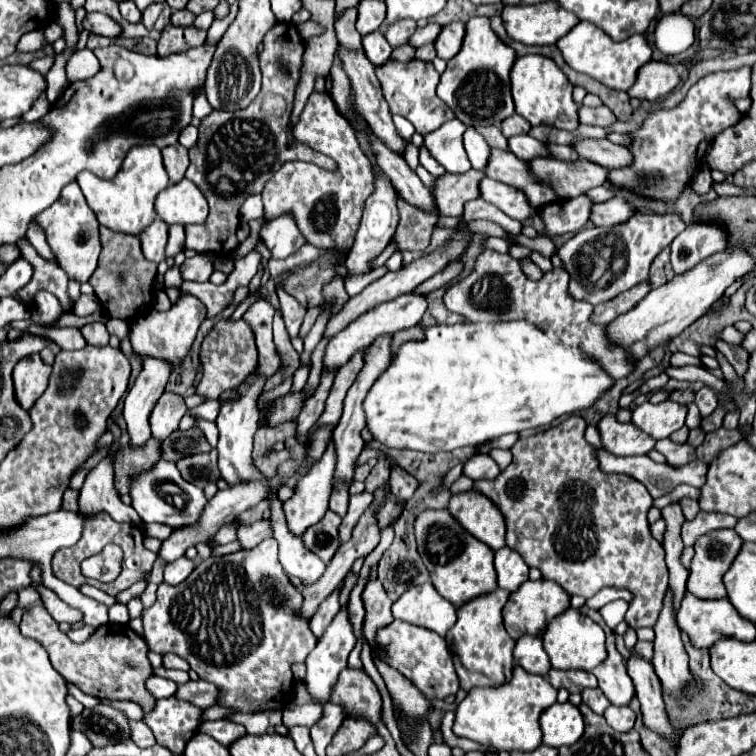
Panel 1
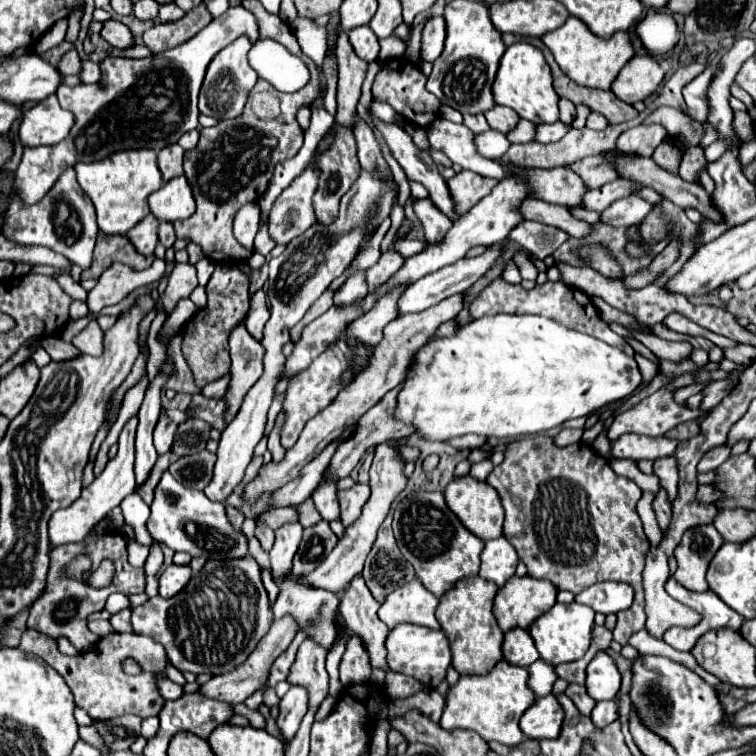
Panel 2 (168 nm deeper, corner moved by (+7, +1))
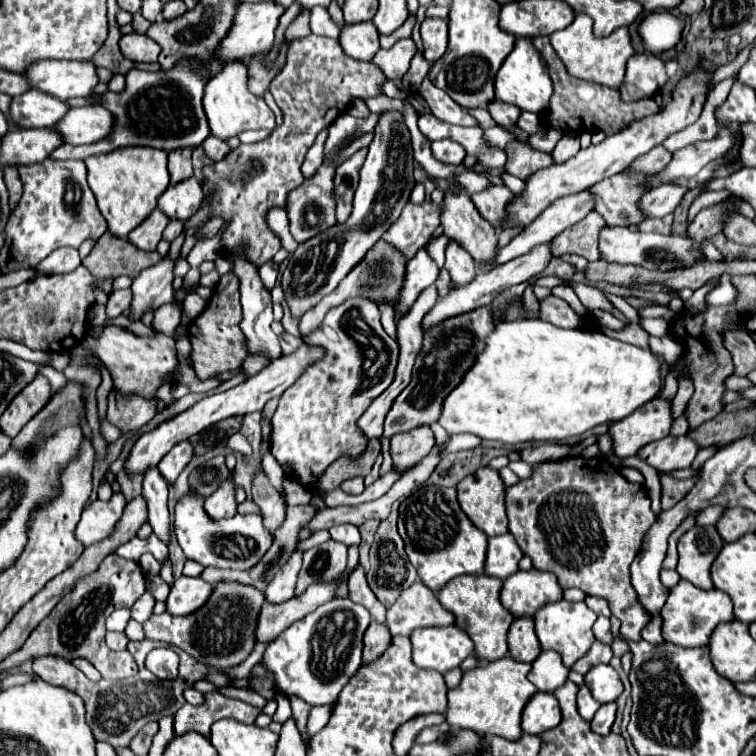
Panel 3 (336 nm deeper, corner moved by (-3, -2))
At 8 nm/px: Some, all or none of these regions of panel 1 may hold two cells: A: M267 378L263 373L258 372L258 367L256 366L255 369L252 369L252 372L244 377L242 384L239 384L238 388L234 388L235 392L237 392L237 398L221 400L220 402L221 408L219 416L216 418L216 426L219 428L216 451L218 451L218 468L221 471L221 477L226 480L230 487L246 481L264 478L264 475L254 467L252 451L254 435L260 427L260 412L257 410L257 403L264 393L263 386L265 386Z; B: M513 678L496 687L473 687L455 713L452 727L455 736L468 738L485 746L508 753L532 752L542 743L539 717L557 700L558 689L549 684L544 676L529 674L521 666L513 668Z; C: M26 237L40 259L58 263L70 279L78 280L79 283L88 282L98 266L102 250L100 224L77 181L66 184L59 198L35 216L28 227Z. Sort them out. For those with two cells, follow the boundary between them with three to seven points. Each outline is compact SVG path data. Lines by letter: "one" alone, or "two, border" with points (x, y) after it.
A: one
B: one
C: two, border (34, 221), (55, 255), (56, 262)

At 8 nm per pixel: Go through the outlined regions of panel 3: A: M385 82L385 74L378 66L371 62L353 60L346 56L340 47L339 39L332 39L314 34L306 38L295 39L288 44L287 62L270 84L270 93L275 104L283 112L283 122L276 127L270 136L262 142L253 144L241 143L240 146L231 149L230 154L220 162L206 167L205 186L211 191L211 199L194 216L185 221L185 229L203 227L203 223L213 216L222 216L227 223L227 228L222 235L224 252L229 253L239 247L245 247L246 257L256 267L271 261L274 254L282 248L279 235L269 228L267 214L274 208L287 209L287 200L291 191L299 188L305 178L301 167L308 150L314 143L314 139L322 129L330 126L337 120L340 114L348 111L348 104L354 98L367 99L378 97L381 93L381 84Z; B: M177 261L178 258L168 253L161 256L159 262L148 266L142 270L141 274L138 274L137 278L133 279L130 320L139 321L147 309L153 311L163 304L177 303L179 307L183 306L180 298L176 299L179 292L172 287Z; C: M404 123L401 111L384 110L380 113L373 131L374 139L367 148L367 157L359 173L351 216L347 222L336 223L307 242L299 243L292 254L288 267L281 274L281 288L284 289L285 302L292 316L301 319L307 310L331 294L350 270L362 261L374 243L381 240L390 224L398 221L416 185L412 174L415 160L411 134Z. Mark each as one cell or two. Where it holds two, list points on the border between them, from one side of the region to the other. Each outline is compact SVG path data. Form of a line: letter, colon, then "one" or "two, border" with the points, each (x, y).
A: one
B: one
C: one

